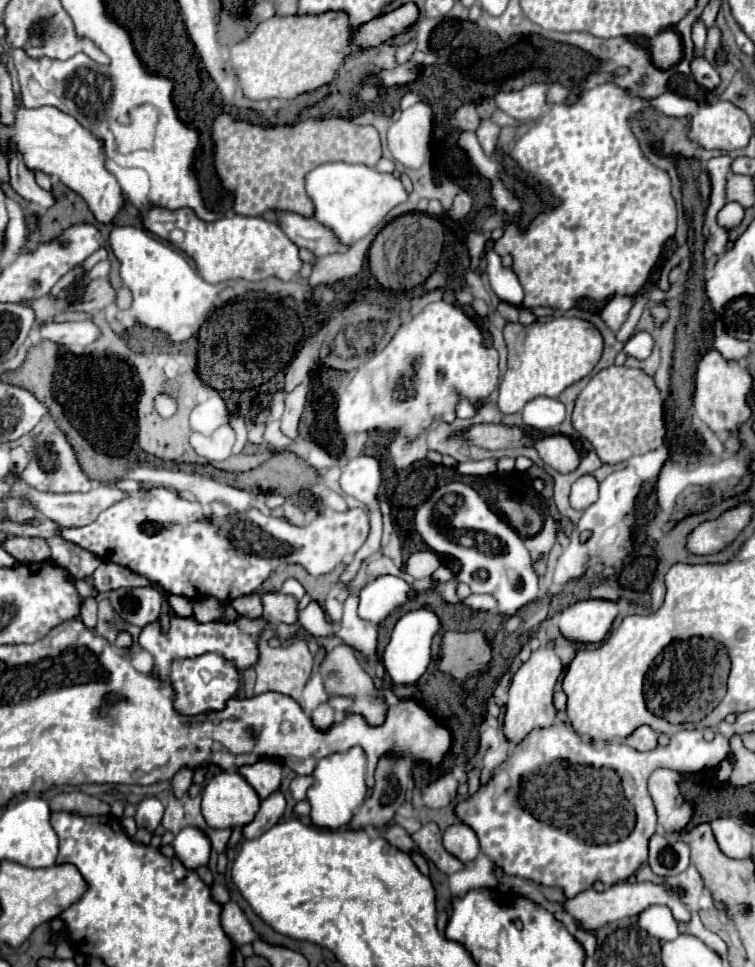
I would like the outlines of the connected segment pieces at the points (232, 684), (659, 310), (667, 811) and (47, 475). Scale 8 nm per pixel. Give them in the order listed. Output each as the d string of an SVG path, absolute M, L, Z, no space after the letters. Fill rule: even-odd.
M203 653L199 657L187 657L187 659L175 659L171 663L171 673L169 673L169 681L171 681L171 687L173 687L173 709L179 713L179 715L187 715L187 717L195 717L195 715L209 715L209 713L215 713L215 711L221 711L225 709L225 703L229 699L233 699L239 691L239 685L241 685L241 673L239 669L235 667L233 661L225 659L223 655L219 653ZM205 669L209 673L223 673L223 677L215 677L213 681L215 683L205 683L199 675L199 671Z
M663 303L651 307L651 317L653 317L655 327L661 327L661 325L667 321L667 317L669 317L669 307L663 305Z
M655 769L649 777L649 793L657 809L659 825L669 833L681 833L693 815L693 805L679 793L679 777L673 769Z
M53 427L51 431L45 431L45 433L39 433L35 437L35 449L37 451L31 453L31 459L25 467L25 471L19 475L21 481L29 483L31 487L35 487L39 491L51 491L51 493L85 493L85 491L91 491L93 485L91 485L89 477L81 471L77 457L75 457L75 451L59 427ZM47 459L53 465L47 465Z

